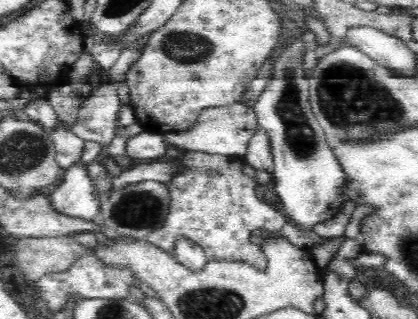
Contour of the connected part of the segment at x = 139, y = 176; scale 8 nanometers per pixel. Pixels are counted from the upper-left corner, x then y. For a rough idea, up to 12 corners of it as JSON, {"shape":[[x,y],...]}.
{"shape":[[142,163],[113,179],[112,190],[147,180],[166,184],[175,163]]}

